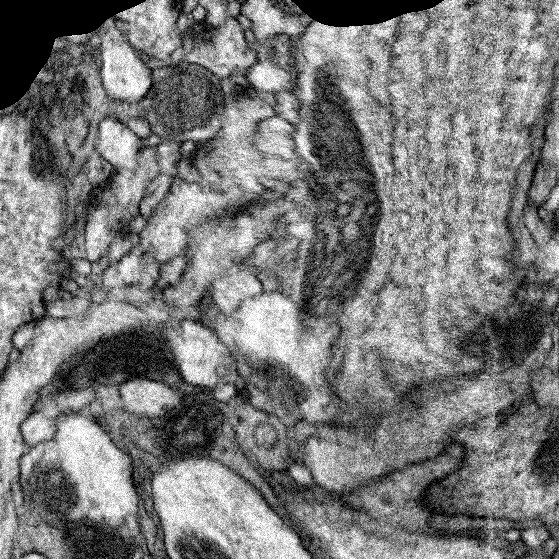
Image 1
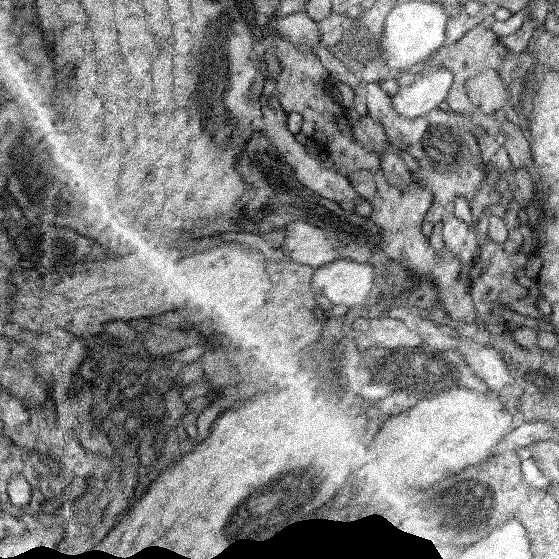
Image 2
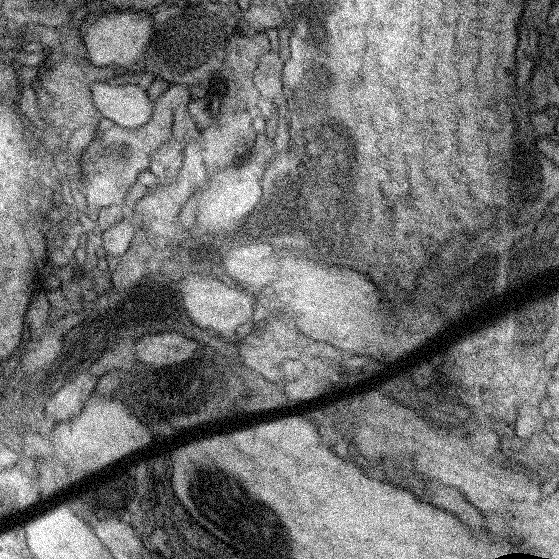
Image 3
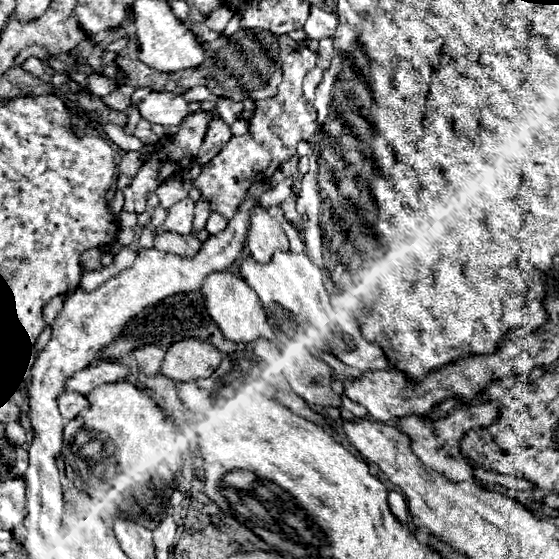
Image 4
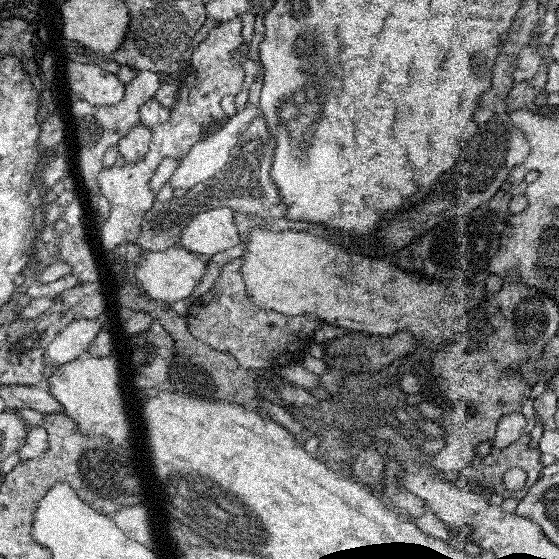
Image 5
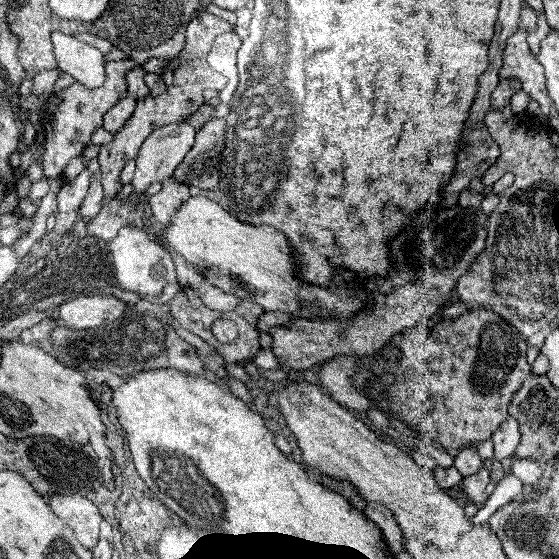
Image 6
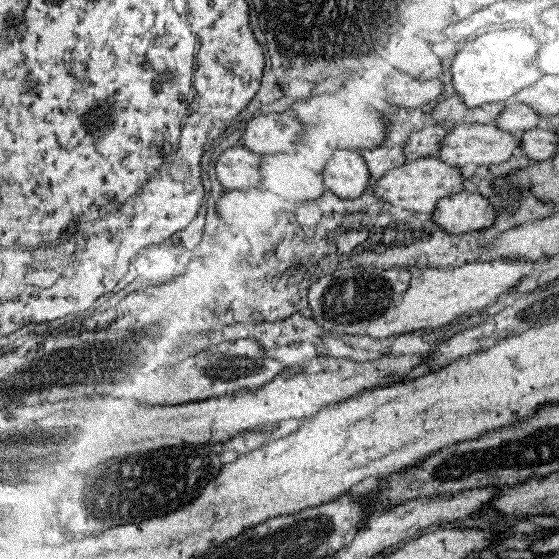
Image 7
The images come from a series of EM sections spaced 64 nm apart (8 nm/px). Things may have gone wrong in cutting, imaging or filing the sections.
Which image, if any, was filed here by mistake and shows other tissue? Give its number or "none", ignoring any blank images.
7

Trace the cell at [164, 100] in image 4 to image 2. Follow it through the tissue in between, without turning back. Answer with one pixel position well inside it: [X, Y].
[427, 93]

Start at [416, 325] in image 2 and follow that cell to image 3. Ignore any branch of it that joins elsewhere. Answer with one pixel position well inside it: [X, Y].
[125, 357]

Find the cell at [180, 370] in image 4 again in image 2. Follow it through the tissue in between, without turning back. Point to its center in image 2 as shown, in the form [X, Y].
[384, 333]

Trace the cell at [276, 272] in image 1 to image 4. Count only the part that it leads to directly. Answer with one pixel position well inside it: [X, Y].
[289, 207]

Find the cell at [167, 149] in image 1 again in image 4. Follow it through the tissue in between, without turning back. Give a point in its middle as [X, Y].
[231, 111]

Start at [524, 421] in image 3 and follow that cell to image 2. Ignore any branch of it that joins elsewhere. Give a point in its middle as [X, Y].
[10, 411]

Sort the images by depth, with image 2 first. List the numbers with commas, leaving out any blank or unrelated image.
2, 5, 3, 6, 1, 4

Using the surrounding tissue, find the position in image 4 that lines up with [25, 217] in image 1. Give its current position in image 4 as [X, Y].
[69, 174]

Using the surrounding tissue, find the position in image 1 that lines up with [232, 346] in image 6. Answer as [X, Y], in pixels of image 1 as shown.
[268, 451]

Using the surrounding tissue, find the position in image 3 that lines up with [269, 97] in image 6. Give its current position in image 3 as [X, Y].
[323, 129]

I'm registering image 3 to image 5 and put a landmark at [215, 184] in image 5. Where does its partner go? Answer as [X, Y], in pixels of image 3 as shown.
[252, 220]

